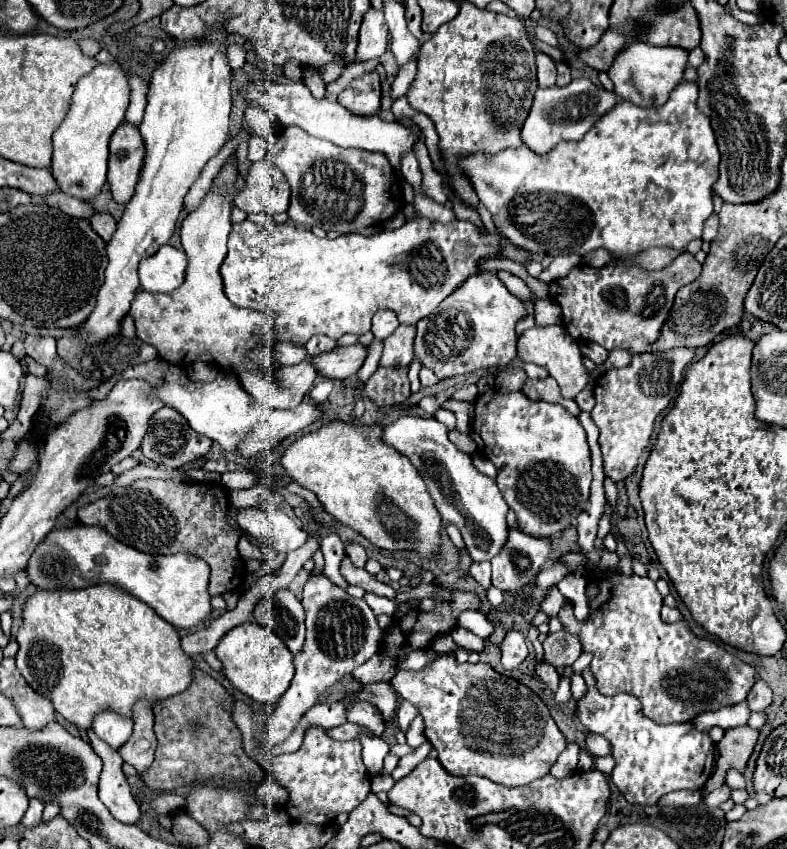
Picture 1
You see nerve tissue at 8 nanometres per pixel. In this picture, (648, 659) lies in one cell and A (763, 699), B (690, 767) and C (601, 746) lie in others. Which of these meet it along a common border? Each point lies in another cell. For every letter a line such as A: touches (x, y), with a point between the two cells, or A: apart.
A: touches (750, 688)
B: touches (636, 699)
C: apart

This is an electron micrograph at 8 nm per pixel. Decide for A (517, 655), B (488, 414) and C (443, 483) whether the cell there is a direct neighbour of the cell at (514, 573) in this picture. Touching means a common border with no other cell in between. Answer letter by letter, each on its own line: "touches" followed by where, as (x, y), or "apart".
A: apart
B: touches (532, 536)
C: touches (502, 546)

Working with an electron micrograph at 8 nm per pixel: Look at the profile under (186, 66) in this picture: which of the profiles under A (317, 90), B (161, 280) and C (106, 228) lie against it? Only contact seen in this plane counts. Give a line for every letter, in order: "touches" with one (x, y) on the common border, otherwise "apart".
A: apart
B: touches (143, 259)
C: touches (115, 233)

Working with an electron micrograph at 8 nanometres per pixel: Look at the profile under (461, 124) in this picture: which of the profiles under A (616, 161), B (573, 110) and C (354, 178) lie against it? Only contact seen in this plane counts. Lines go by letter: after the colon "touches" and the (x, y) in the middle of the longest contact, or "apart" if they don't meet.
A: touches (477, 153)
B: touches (527, 117)
C: apart

